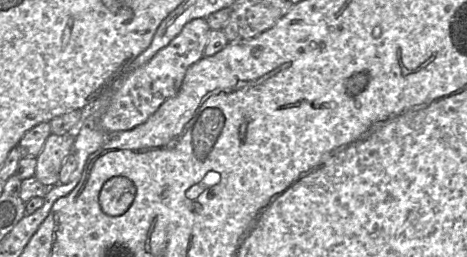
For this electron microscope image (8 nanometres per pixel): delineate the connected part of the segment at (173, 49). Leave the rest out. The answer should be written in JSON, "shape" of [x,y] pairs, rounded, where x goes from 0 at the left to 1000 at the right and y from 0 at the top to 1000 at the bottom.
{"shape":[[[437,70],[413,74],[325,230],[274,276],[238,346],[233,409],[210,463],[210,490],[236,525],[285,502],[308,479],[358,385],[379,370],[400,268],[437,218],[450,117]]]}

